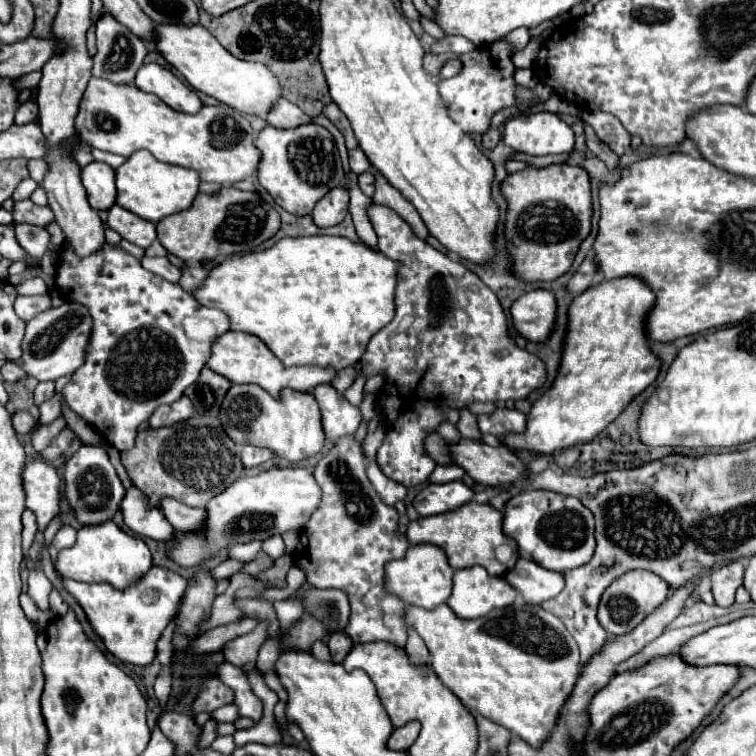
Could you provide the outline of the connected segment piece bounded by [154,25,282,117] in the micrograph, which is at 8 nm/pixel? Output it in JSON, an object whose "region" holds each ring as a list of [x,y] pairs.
{"region":[[[156,25],[156,43],[154,47],[164,55],[164,59],[180,71],[180,75],[196,89],[202,91],[220,103],[230,105],[240,113],[266,117],[276,105],[276,99],[282,97],[278,77],[264,65],[256,61],[242,61],[228,53],[216,37],[212,37],[202,25],[184,27],[184,25]]]}

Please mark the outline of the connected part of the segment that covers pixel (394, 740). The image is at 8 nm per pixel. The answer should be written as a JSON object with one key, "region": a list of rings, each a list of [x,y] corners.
{"region":[[[410,721],[404,727],[398,727],[398,729],[392,731],[392,737],[388,739],[388,747],[394,749],[394,751],[408,749],[416,741],[418,733],[420,733],[420,723],[418,721]]]}

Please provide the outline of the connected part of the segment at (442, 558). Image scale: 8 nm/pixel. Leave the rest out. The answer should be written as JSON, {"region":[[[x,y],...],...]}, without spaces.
{"region":[[[412,545],[408,547],[406,555],[402,559],[390,561],[386,565],[386,587],[388,593],[400,597],[406,605],[416,605],[424,609],[432,609],[440,603],[446,603],[452,591],[452,575],[454,569],[448,565],[446,555],[442,549],[434,545]]]}

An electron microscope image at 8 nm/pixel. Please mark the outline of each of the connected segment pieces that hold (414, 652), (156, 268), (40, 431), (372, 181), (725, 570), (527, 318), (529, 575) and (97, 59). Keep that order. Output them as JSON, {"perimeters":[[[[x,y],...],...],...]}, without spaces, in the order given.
{"perimeters":[[[[408,629],[408,641],[406,641],[406,649],[410,659],[418,665],[420,661],[428,661],[428,651],[424,649],[424,641],[420,641],[420,635],[416,633],[416,629]]],[[[142,257],[142,267],[144,269],[148,269],[148,271],[152,271],[152,273],[156,273],[156,275],[160,275],[162,279],[166,279],[166,281],[170,281],[170,283],[178,283],[180,281],[180,269],[178,267],[174,267],[170,261],[168,261],[168,257]]],[[[58,417],[56,421],[52,421],[52,425],[50,425],[50,423],[48,423],[48,425],[38,425],[36,431],[32,433],[32,445],[34,445],[34,449],[36,449],[36,451],[44,451],[44,449],[50,445],[50,441],[52,441],[64,427],[66,427],[66,419],[64,419],[64,417]]],[[[362,173],[360,177],[358,177],[358,185],[360,185],[360,189],[366,193],[366,195],[374,195],[374,185],[376,185],[376,177],[374,177],[374,173]]],[[[740,561],[726,563],[712,571],[710,581],[712,581],[712,593],[716,605],[730,607],[734,603],[734,593],[742,585],[742,577],[744,577],[744,567]]],[[[536,289],[514,301],[510,313],[514,327],[528,341],[548,341],[556,325],[556,297],[552,291]]],[[[518,559],[514,569],[508,571],[504,579],[522,595],[528,605],[540,605],[546,599],[552,599],[564,587],[564,575],[548,571],[528,559]]],[[[108,13],[102,15],[96,23],[96,37],[98,37],[98,51],[92,57],[94,65],[92,65],[92,77],[100,77],[106,81],[112,81],[116,85],[126,83],[130,85],[136,77],[136,71],[142,67],[144,57],[148,53],[148,45],[144,45],[144,41],[140,41],[134,33],[130,33],[124,25],[120,25],[114,17],[110,17]]]]}

